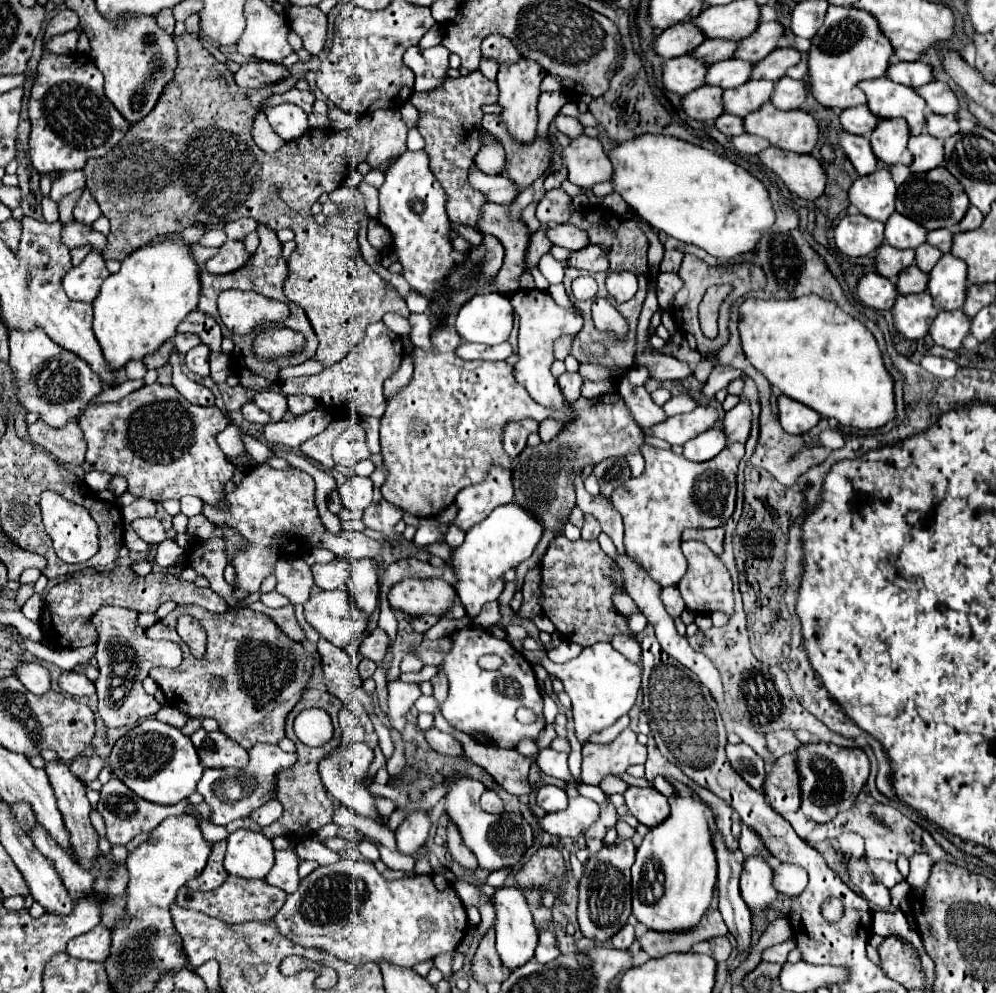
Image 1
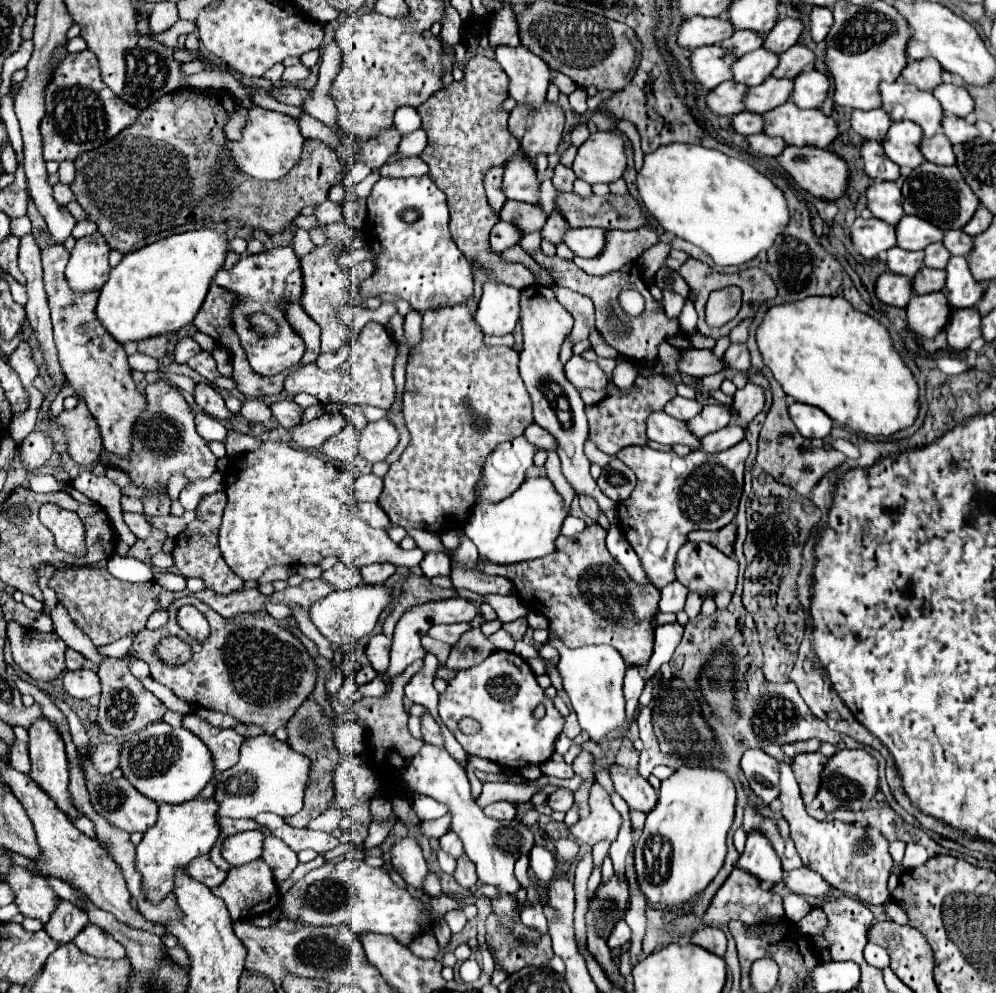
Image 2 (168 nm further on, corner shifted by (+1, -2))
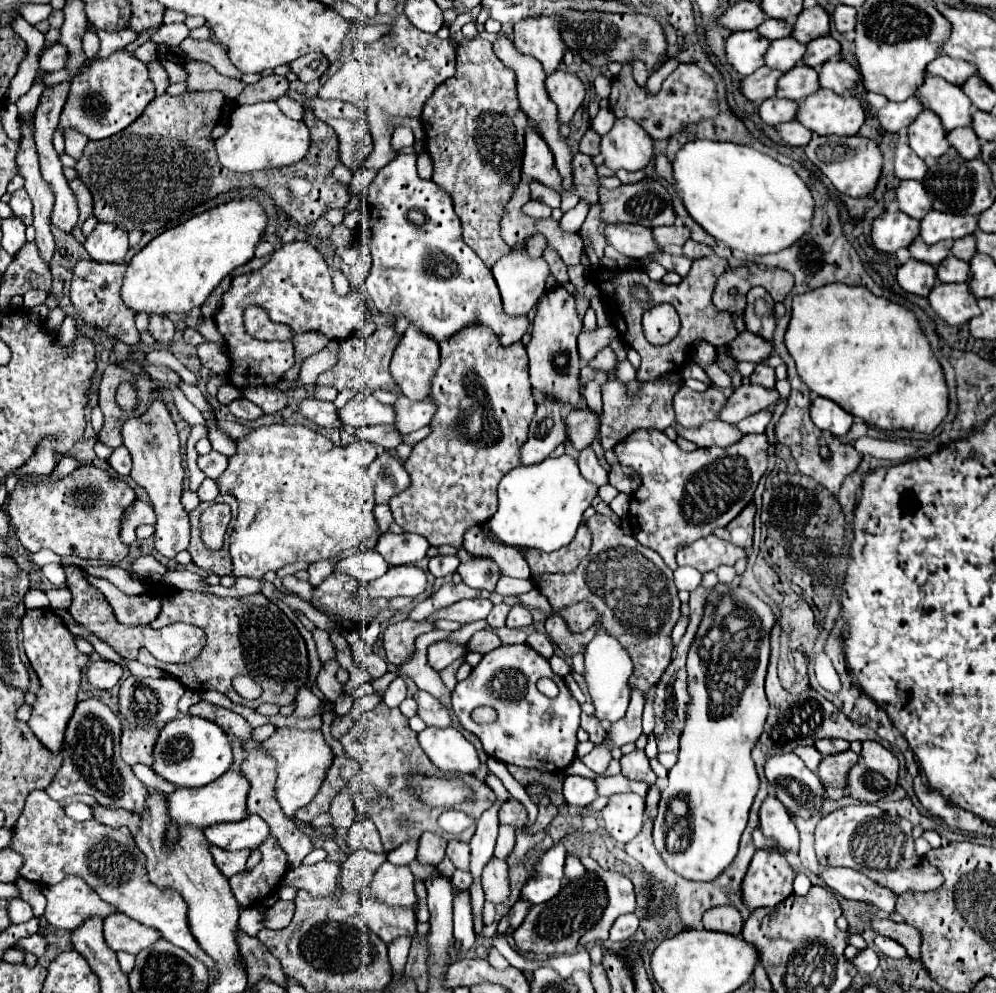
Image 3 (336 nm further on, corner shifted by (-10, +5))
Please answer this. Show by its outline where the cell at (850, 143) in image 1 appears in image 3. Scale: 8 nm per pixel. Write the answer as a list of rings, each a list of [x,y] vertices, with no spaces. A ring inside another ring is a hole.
[[[905,136],[899,138],[899,142],[895,144],[895,176],[901,180],[921,180],[927,172],[925,162],[915,156],[915,152],[909,148],[909,144],[905,144]]]

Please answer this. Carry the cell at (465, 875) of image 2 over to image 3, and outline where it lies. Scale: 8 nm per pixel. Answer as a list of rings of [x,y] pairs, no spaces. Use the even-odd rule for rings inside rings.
[[[491,858],[481,874],[481,884],[485,898],[491,902],[503,902],[509,896],[509,880],[507,880],[507,864],[505,860]]]

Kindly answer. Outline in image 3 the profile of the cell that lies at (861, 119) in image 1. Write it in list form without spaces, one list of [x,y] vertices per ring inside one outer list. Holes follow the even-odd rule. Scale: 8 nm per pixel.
[[[911,96],[903,102],[887,102],[883,108],[877,110],[877,120],[883,130],[899,132],[899,130],[907,128],[907,124],[911,124],[911,120],[915,120],[915,116],[921,110],[923,110],[923,106],[919,104],[919,100],[915,100],[915,96]]]

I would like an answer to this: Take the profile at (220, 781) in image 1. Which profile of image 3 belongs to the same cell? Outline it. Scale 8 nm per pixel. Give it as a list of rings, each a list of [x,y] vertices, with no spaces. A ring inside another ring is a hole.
[[[277,728],[265,742],[263,750],[277,762],[277,780],[275,780],[275,800],[279,802],[285,816],[295,816],[299,808],[305,808],[319,792],[325,774],[331,766],[333,752],[325,744],[321,732],[301,732],[295,728]]]

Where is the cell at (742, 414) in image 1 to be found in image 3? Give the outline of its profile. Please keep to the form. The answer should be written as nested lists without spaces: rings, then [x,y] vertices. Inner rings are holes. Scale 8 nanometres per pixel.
[[[757,364],[755,372],[751,374],[751,382],[759,384],[763,388],[775,388],[775,370],[765,364]]]

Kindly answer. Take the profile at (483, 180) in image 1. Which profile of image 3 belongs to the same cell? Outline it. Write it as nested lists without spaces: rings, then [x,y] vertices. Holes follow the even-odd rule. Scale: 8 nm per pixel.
[[[527,128],[525,136],[525,154],[523,154],[523,174],[529,180],[541,182],[543,186],[561,192],[563,178],[559,176],[559,170],[555,168],[553,154],[547,146],[547,142],[541,138],[541,134],[535,128]]]

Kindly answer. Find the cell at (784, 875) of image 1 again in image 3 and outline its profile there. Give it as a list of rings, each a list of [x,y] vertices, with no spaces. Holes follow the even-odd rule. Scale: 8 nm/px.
[[[827,866],[821,874],[819,880],[835,894],[841,894],[847,900],[859,900],[867,902],[871,906],[879,906],[881,910],[891,912],[895,908],[897,894],[875,886],[865,874],[853,870],[853,868],[833,868]]]

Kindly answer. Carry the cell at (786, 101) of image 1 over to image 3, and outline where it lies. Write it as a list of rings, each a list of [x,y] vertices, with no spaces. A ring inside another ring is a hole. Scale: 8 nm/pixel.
[[[843,60],[825,62],[819,68],[819,86],[829,88],[843,98],[851,96],[851,88],[855,88],[857,80],[859,80],[859,72]]]

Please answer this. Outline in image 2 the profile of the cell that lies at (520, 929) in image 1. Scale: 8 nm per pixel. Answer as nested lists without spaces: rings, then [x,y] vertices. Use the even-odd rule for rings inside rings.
[[[424,743],[422,749],[414,755],[412,763],[408,765],[408,769],[404,773],[404,783],[410,791],[434,797],[440,803],[446,803],[450,807],[452,831],[464,843],[464,853],[474,861],[478,879],[488,885],[496,885],[502,891],[500,897],[492,899],[492,911],[502,917],[504,927],[510,927],[512,915],[518,909],[514,893],[520,889],[520,883],[514,877],[514,863],[516,863],[520,851],[534,847],[532,831],[528,831],[528,827],[522,825],[518,819],[496,821],[496,819],[486,817],[484,811],[472,799],[466,769],[444,747]]]

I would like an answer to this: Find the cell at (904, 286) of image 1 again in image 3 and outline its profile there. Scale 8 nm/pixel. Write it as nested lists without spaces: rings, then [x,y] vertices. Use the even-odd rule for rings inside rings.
[[[947,256],[937,266],[939,282],[967,282],[969,276],[969,262],[955,260],[955,256]]]

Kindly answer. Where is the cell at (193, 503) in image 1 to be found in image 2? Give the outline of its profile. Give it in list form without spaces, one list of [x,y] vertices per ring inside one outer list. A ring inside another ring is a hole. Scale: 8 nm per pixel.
[[[216,471],[212,477],[208,479],[200,479],[196,483],[190,483],[182,489],[180,493],[180,503],[186,511],[194,511],[198,507],[198,503],[202,501],[202,497],[210,495],[210,493],[216,493],[222,489],[222,473]]]

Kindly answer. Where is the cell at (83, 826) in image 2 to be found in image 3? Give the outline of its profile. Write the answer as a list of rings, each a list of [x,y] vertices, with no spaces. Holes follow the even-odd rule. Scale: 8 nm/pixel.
[[[73,802],[65,808],[65,814],[73,820],[91,820],[93,818],[93,810],[87,806],[87,804],[81,804],[81,802]]]

